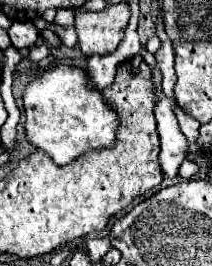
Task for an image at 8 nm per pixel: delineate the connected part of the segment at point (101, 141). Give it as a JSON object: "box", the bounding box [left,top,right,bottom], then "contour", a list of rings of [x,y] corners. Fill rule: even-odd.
{"box":[23,65,119,165],"contour":[[[55,65],[43,71],[25,87],[23,101],[27,139],[37,149],[45,151],[57,165],[67,165],[89,151],[111,149],[115,145],[119,115],[105,103],[101,91],[89,85],[89,75],[81,67]]]}

